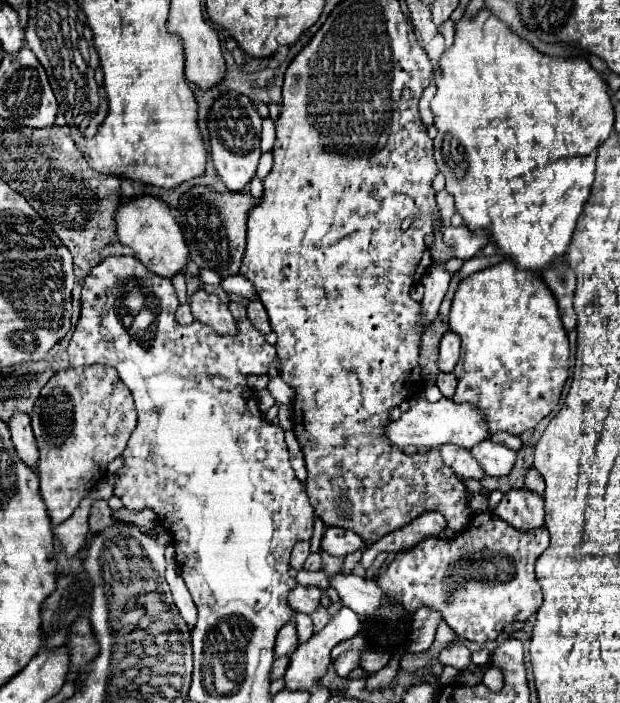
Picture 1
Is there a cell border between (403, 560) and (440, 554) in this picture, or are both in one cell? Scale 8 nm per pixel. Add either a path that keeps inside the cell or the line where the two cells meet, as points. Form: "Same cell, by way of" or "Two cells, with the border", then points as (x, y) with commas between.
Same cell, by way of (409, 574)

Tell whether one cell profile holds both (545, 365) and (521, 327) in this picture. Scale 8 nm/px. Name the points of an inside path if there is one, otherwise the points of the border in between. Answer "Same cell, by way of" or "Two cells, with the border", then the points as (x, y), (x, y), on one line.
Same cell, by way of (532, 347)

